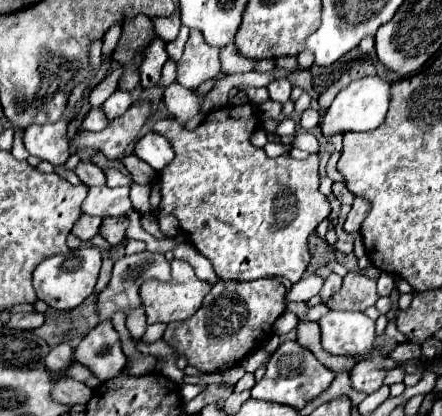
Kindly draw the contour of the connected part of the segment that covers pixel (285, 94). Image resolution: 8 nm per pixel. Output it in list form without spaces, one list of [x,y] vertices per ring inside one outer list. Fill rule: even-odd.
[[[279,78],[279,80],[273,80],[269,86],[267,86],[267,90],[269,90],[269,96],[271,96],[271,100],[277,100],[277,102],[287,102],[289,100],[289,96],[291,96],[291,82],[287,80],[287,78]]]

